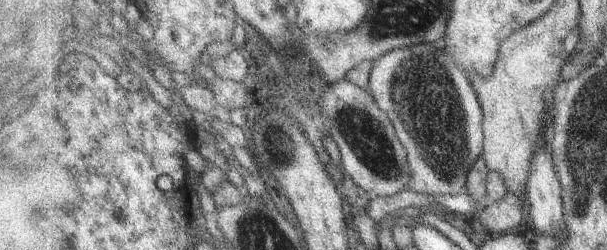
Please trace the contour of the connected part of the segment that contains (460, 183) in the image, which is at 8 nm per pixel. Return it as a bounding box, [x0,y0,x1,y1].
[368,44,486,202]

